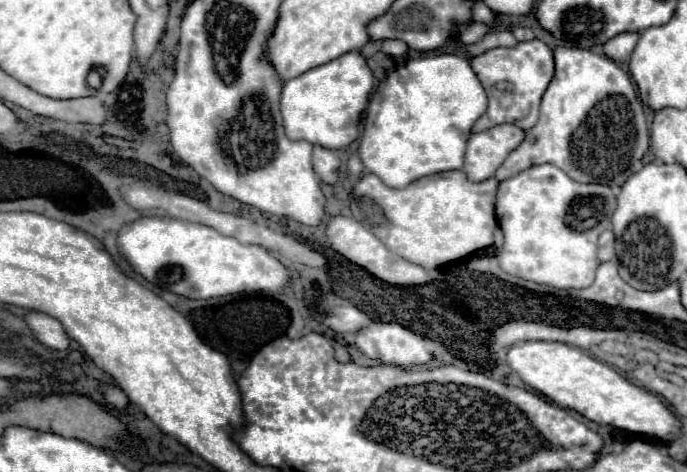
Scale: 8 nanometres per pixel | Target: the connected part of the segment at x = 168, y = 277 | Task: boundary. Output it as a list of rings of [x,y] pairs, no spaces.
[[[142,217],[130,225],[126,225],[118,235],[118,249],[126,255],[128,263],[144,275],[150,283],[158,287],[190,297],[190,299],[210,299],[234,293],[248,293],[248,291],[270,291],[280,293],[288,285],[288,269],[272,257],[260,245],[244,245],[234,237],[226,237],[212,227],[186,223],[178,219],[156,219],[156,217]]]

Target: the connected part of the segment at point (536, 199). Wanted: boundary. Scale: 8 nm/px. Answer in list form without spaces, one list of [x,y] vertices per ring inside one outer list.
[[[534,165],[512,179],[506,179],[498,187],[496,217],[504,233],[504,247],[500,251],[500,267],[508,275],[550,285],[560,291],[584,289],[594,283],[596,269],[600,265],[596,257],[598,235],[610,227],[610,217],[616,209],[616,197],[608,185],[602,183],[578,183],[562,173],[554,165]]]

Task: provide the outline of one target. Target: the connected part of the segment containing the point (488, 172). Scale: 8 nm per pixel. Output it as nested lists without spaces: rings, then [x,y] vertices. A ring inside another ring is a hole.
[[[512,123],[496,125],[488,131],[474,133],[468,139],[462,171],[470,181],[486,181],[524,139],[524,131]]]

